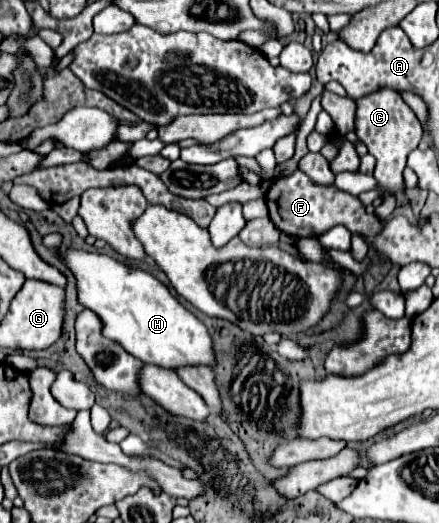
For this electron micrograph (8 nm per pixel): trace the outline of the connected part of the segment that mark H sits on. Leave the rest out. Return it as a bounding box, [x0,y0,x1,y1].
[65,250,215,370]

